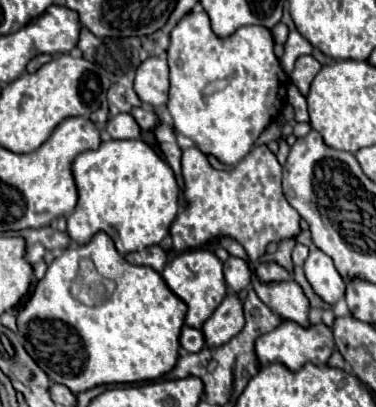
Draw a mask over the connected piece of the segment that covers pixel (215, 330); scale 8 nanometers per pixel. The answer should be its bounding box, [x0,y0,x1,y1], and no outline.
[203,292,243,346]

